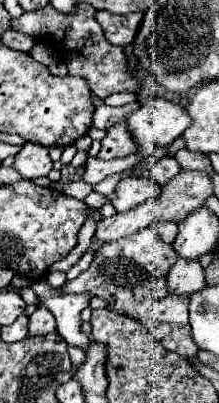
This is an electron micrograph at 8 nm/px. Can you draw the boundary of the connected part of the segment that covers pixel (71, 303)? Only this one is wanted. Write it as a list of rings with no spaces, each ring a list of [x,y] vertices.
[[[43,278],[35,280],[31,288],[39,296],[41,304],[53,312],[57,320],[57,332],[65,338],[65,342],[77,348],[87,346],[89,338],[81,332],[81,310],[87,308],[89,294],[65,294]]]

